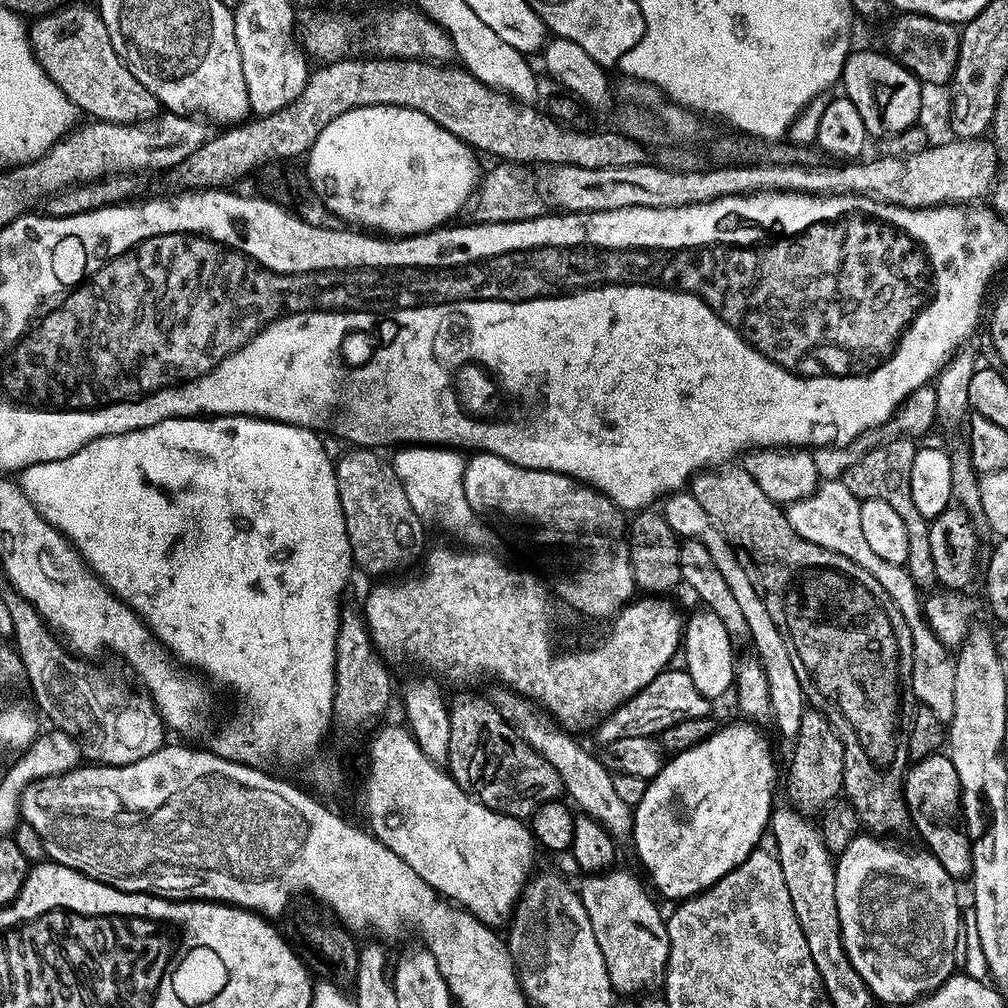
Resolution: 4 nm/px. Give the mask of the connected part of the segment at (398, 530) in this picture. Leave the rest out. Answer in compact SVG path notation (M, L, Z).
M348 450L341 460L335 461L336 485L338 494L342 502L342 510L346 518L346 528L348 530L348 541L352 547L352 558L357 569L360 568L372 578L384 578L387 572L396 572L399 568L408 568L412 563L419 561L425 555L424 529L426 524L420 520L418 514L410 506L410 501L406 496L406 490L395 473L393 465L383 460L380 456L375 456L372 450Z

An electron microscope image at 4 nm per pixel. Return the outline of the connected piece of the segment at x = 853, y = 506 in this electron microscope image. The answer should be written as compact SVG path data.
M840 478L825 479L816 493L799 502L789 503L784 510L789 524L797 535L830 551L840 553L858 564L868 575L881 583L887 595L912 595L916 592L916 587L908 569L903 565L890 563L880 558L868 546L866 534L862 531L861 499L844 482Z

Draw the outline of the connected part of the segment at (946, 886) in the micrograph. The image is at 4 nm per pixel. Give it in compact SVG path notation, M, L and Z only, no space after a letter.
M858 834L851 842L844 847L844 851L839 853L836 865L836 885L834 894L838 902L838 918L840 919L840 937L844 943L846 954L858 970L862 982L872 991L873 996L881 1005L884 1004L904 1004L911 1005L912 1001L919 1000L922 996L927 996L938 986L942 986L953 975L956 964L956 939L960 936L960 900L956 897L957 881L946 870L938 858L934 858L931 852L919 850L920 852L907 852L904 848L899 848L896 844L887 844L887 839L876 834Z

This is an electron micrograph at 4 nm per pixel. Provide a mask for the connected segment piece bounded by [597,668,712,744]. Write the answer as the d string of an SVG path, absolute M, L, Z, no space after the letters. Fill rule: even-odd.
M668 668L659 673L650 684L599 723L598 736L604 741L604 744L614 743L620 738L632 737L632 732L640 732L646 724L654 726L654 718L658 718L667 726L677 720L683 720L687 716L702 717L711 713L709 699L697 690L688 672L682 668L672 669Z

